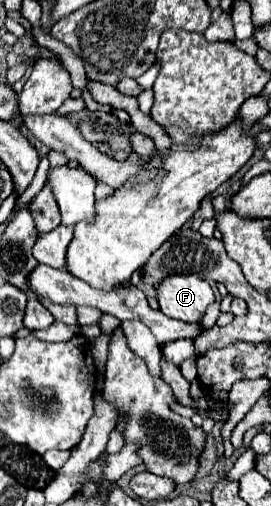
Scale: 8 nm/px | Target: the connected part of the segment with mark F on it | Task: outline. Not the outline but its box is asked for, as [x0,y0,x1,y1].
[156,274,216,322]

